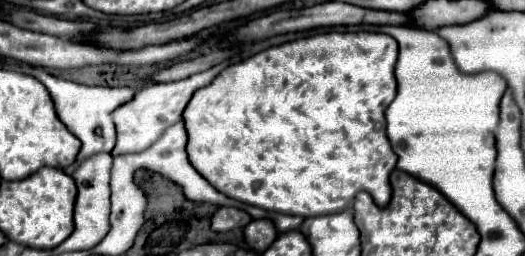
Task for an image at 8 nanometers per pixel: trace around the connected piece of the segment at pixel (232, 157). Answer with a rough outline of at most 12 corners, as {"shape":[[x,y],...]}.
{"shape":[[324,32],[184,108],[190,164],[298,216],[386,206],[398,42]]}

